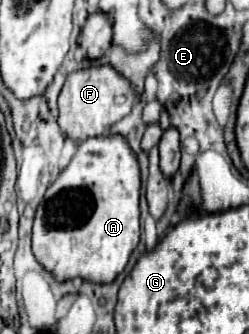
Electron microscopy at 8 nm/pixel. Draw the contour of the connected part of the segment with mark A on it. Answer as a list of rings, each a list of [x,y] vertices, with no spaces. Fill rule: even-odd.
[[[120,136],[84,140],[66,170],[46,190],[44,202],[36,210],[32,228],[32,252],[36,262],[58,282],[84,278],[94,284],[110,284],[126,268],[130,254],[140,242],[140,168]]]

